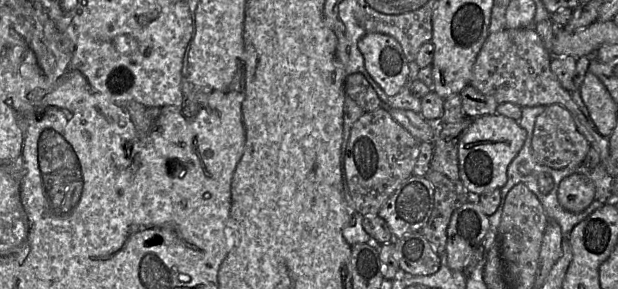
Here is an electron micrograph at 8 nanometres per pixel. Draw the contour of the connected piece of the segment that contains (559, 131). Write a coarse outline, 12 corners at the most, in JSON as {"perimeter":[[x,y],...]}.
{"perimeter":[[545,106],[534,158],[553,169],[581,165],[591,148],[571,113]]}

